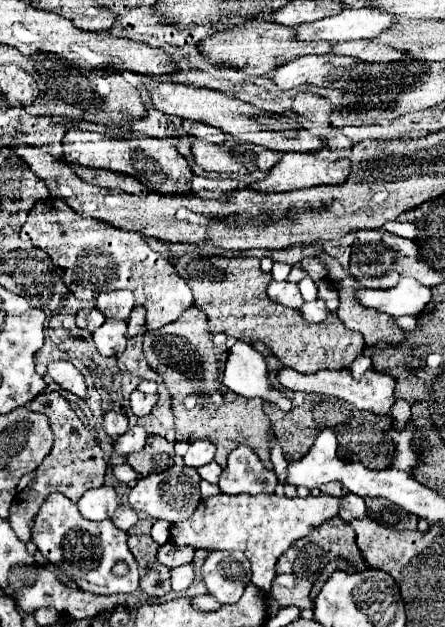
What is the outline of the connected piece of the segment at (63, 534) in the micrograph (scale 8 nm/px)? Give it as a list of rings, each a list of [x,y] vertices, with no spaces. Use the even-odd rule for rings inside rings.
[[[56,492],[42,502],[30,528],[32,542],[38,546],[40,554],[46,556],[48,562],[60,568],[68,578],[72,578],[78,588],[94,594],[130,594],[138,588],[138,562],[126,544],[128,534],[118,530],[112,520],[86,520],[80,516],[76,502]],[[118,560],[124,560],[130,566],[130,572],[124,578],[112,574],[112,566]]]

